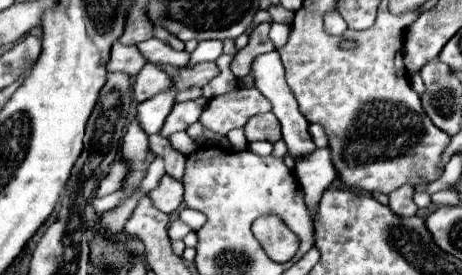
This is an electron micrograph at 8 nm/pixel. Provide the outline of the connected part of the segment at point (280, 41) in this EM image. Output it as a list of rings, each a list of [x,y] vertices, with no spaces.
[[[272,24],[270,38],[272,38],[272,42],[274,42],[274,46],[276,46],[276,48],[280,48],[280,46],[284,46],[284,44],[286,44],[288,32],[290,32],[290,26],[288,26],[288,24]]]

